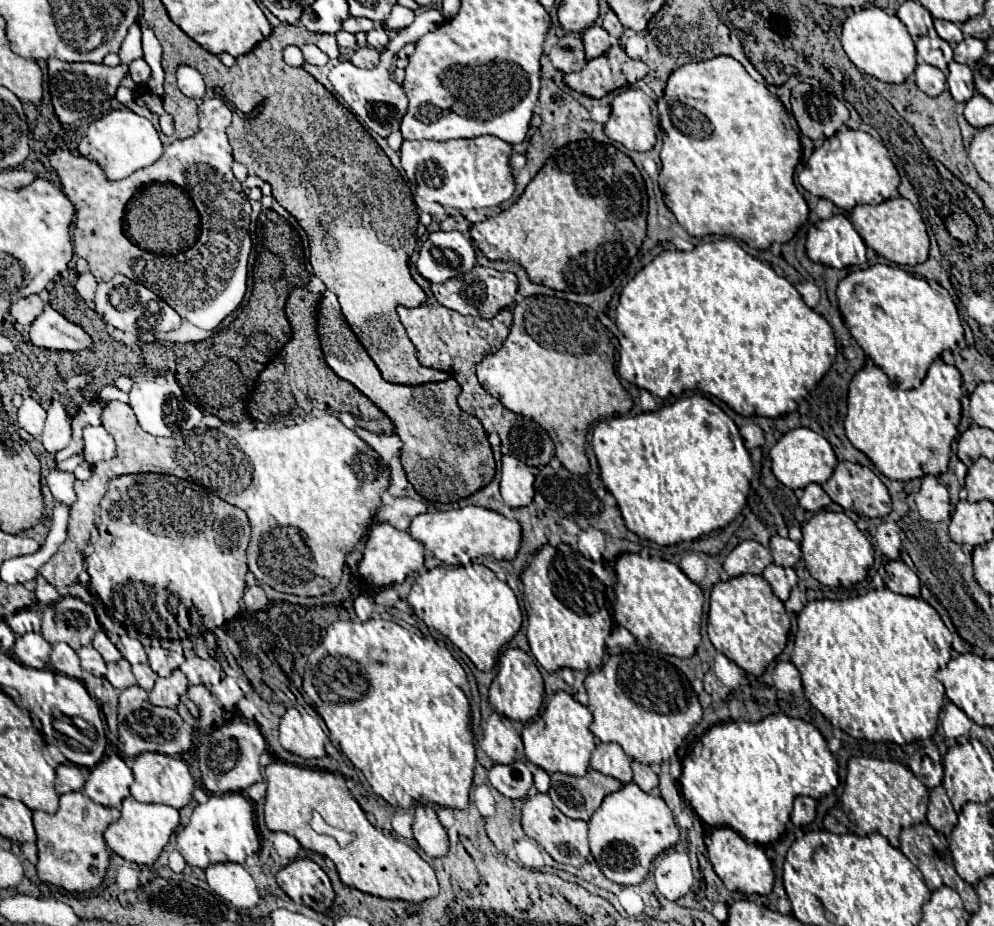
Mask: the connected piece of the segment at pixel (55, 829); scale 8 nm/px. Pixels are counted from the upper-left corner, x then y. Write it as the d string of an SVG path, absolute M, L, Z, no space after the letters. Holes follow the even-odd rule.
M76 791L60 795L60 809L50 815L44 811L33 811L32 818L36 835L38 835L38 877L44 883L52 883L72 893L90 891L98 887L108 871L110 855L104 841L104 829L108 823L120 817L118 809L108 809L96 805L88 795ZM82 811L86 817L82 817ZM90 823L90 827L88 827Z

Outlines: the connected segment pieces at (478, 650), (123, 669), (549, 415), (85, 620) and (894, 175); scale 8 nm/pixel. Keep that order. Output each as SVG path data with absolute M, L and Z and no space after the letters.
M472 565L470 571L466 567L434 567L414 579L408 603L414 615L430 629L448 637L480 671L486 673L494 669L502 647L522 625L522 611L514 591L484 565Z
M120 659L116 663L108 663L108 673L106 673L106 679L114 685L114 689L122 691L130 685L136 683L136 679L132 677L132 671L130 671L130 663L126 659Z
M524 297L524 301L514 307L514 321L508 339L498 351L488 353L478 363L476 371L482 387L494 397L500 397L504 407L538 421L550 433L556 445L556 457L570 473L578 475L586 475L590 471L588 457L584 453L588 427L600 417L624 415L632 407L632 397L620 385L614 371L614 345L596 311L586 305L570 305L558 297Z
M62 597L42 613L42 635L48 643L64 641L78 651L90 645L96 629L100 625L94 609L76 597Z
M846 129L826 139L822 147L814 149L806 167L798 175L800 185L822 199L832 201L836 207L850 211L856 205L878 205L898 195L900 175L890 159L888 149L864 131Z

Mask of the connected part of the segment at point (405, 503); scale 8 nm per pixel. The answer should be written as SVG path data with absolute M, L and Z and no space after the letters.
M394 499L392 505L384 505L378 509L376 513L376 521L380 523L390 523L392 527L396 527L398 531L406 531L406 527L410 525L410 521L420 515L426 513L428 505L424 501L416 501L416 499Z

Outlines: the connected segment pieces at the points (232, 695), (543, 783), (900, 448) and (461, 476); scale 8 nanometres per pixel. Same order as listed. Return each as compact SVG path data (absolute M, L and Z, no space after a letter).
M218 651L216 658L221 664L225 677L218 686L213 686L210 691L229 714L242 716L238 712L237 704L244 697L244 692L239 687L237 679L241 676L245 677L245 675L233 670L222 652Z
M526 763L526 765L528 765L528 769L530 769L532 775L534 775L534 787L536 787L540 793L546 793L548 787L550 787L548 773L546 773L544 769L540 769L538 765L534 765L534 763Z
M942 359L934 361L920 387L902 391L880 367L860 369L848 389L848 415L844 419L846 437L862 451L878 473L892 481L910 481L924 475L940 477L948 471L952 443L962 415L962 377Z
M330 291L324 293L318 307L318 335L330 369L340 379L350 381L360 389L396 425L396 433L402 439L402 469L410 485L426 501L454 503L470 497L494 479L496 463L486 431L476 417L458 407L456 399L462 389L456 379L450 377L442 383L424 383L416 387L384 381L378 367L346 323L338 297Z

